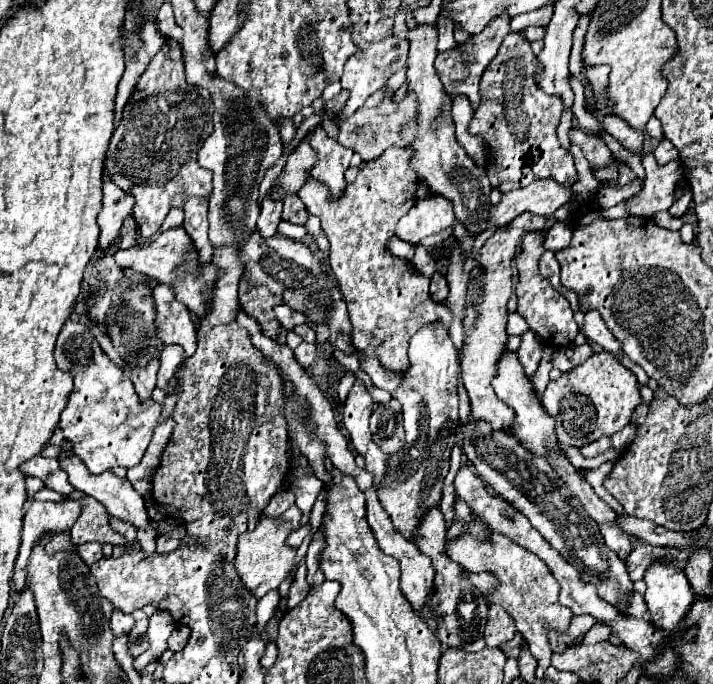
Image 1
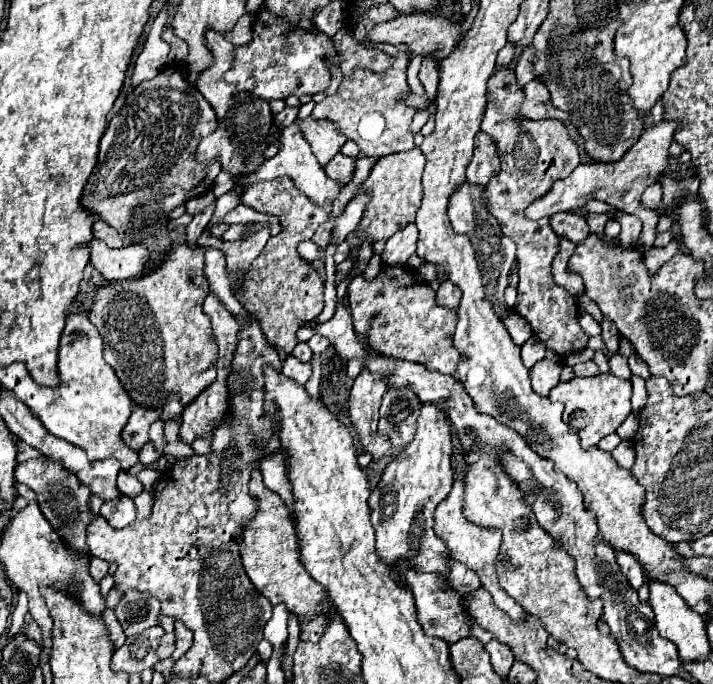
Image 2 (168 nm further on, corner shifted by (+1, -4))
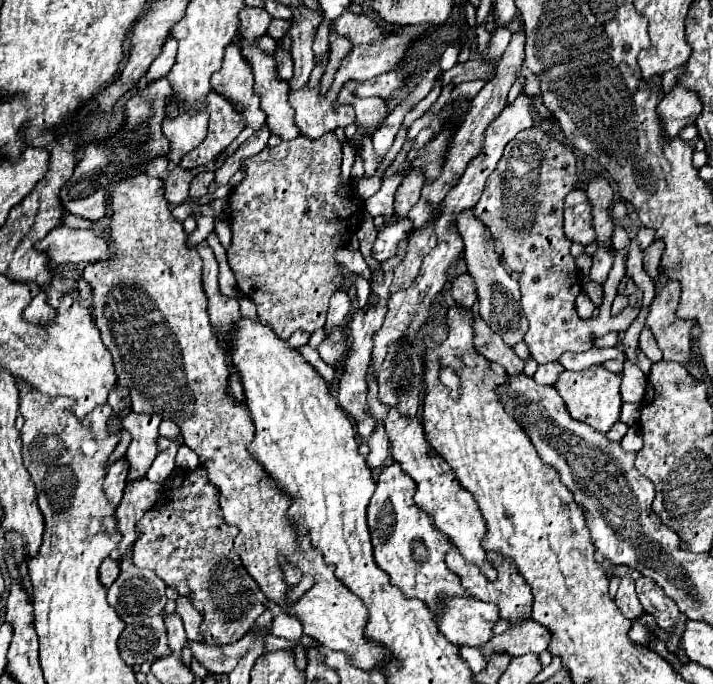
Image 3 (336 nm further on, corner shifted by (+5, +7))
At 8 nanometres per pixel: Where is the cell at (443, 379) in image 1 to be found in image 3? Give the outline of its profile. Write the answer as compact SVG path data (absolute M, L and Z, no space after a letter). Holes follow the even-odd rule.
M399 463L385 467L379 475L377 489L367 507L367 523L373 541L375 563L391 577L391 585L397 585L405 597L421 599L429 609L433 609L437 597L459 595L471 597L459 583L459 577L451 573L445 565L449 551L449 539L439 533L431 519L415 505L415 481L401 471Z

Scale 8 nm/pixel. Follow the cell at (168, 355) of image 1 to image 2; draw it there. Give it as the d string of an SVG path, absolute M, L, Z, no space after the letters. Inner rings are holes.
M173 396L167 398L167 406L163 408L163 414L161 414L161 420L167 422L167 420L179 420L181 418L181 412L183 412L183 406L179 404L179 400L175 400Z

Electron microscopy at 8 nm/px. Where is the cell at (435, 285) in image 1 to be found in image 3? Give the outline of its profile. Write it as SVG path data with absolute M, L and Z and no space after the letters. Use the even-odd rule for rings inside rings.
M463 273L459 277L455 277L451 281L451 289L449 289L451 297L463 305L463 307L473 307L473 303L477 301L477 293L475 293L475 285L469 273Z

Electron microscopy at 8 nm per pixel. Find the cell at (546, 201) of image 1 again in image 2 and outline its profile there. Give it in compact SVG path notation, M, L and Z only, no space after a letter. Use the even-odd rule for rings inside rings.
M661 120L659 124L653 124L649 128L645 128L643 136L639 138L639 142L627 152L627 156L623 156L623 160L615 162L615 164L579 164L569 178L559 180L553 184L553 188L547 192L547 196L543 196L543 200L537 200L535 204L531 204L531 208L527 208L527 218L531 220L539 220L543 216L551 216L563 210L581 210L589 200L603 200L611 206L615 206L621 212L627 214L635 214L643 220L643 228L635 247L642 252L649 250L654 246L656 238L657 214L653 210L647 210L641 206L641 196L645 192L647 186L657 184L661 174L665 172L667 164L669 164L669 146L673 142L673 134L677 130L679 122L677 120Z

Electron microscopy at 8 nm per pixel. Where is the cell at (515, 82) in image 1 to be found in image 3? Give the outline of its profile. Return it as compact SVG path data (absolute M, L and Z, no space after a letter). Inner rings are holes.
M531 127L521 133L513 141L507 143L501 161L497 163L495 171L489 175L485 191L477 201L473 213L479 217L489 229L495 239L495 249L499 249L501 259L505 261L511 271L517 271L519 287L521 287L521 309L529 321L529 329L525 333L525 343L531 351L531 357L537 363L549 363L559 359L565 351L589 351L593 339L603 337L611 331L623 333L631 321L637 317L635 309L625 309L615 319L609 315L607 305L603 305L601 315L597 319L581 319L575 311L575 297L581 293L579 275L575 269L575 259L569 255L571 241L563 233L563 199L569 191L573 191L573 183L577 181L575 169L575 155L571 147L561 143L555 137L549 137L541 127Z

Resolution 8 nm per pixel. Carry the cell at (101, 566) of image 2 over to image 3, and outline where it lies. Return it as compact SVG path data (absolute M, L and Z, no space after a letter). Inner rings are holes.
M103 559L101 561L101 565L99 565L99 581L103 583L103 587L105 589L109 589L111 587L111 583L117 579L117 575L119 575L119 565L113 561L113 559Z

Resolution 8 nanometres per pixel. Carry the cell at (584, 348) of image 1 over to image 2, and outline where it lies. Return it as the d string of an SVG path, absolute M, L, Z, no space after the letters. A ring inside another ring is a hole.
M619 351L608 359L608 363L613 375L623 379L631 378L632 372L629 369L627 358L619 354Z

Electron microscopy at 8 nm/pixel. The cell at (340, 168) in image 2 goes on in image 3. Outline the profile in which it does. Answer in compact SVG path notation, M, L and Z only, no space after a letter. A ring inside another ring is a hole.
M325 133L319 139L299 135L293 141L281 141L277 147L267 147L261 153L243 161L245 179L233 189L227 205L227 215L233 231L233 241L227 251L229 267L237 279L237 287L257 305L257 315L267 321L279 337L289 339L295 331L315 333L325 323L325 313L331 295L341 287L343 275L333 259L337 249L349 243L347 233L359 225L359 203L355 197L337 197L335 189L341 175L341 141L335 133Z

